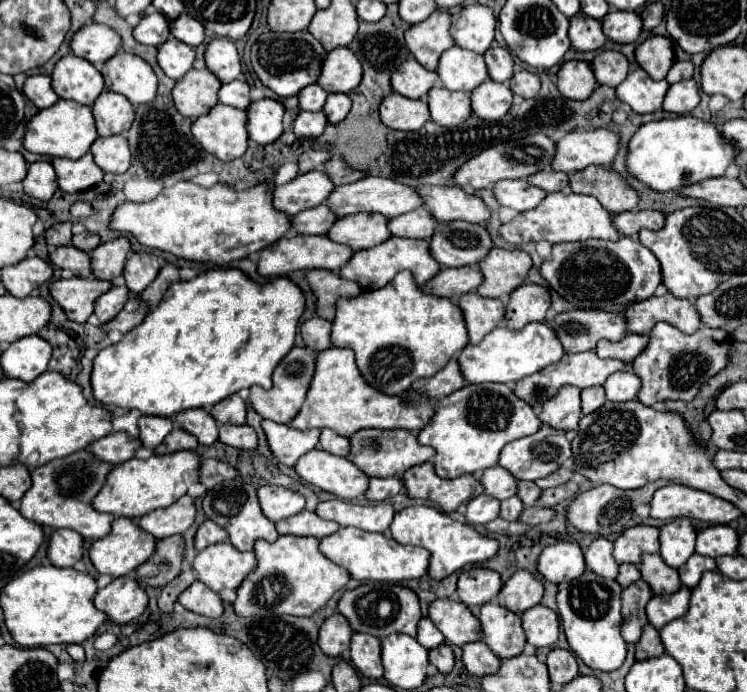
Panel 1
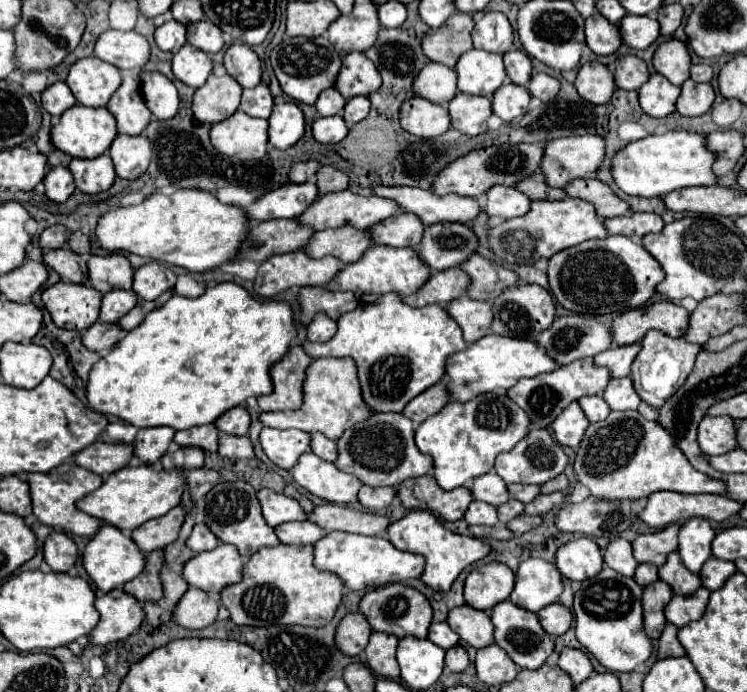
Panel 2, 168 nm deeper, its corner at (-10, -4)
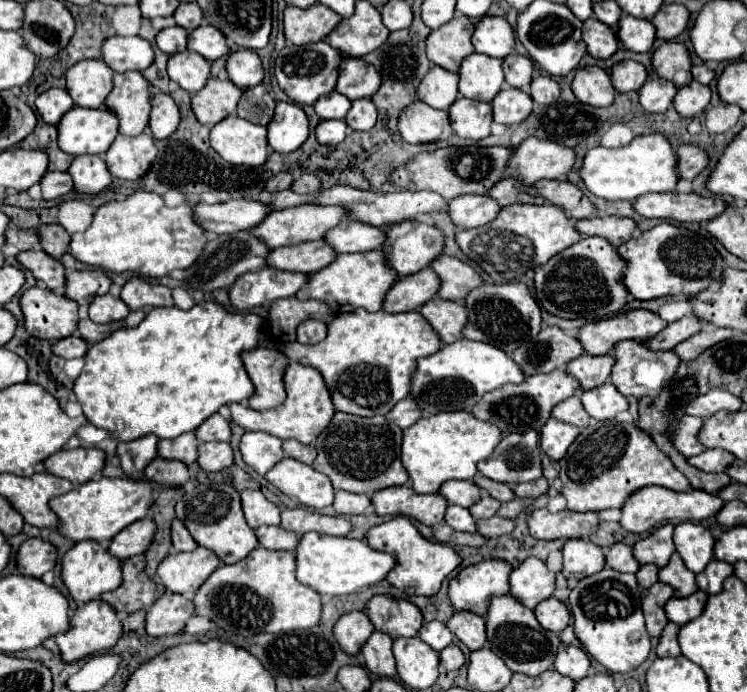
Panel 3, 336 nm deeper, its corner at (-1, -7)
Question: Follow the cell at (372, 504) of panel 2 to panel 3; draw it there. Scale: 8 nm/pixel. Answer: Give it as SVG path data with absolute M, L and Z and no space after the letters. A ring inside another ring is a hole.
M335 492L335 502L333 502L337 514L347 516L347 514L365 514L367 508L371 506L371 498L367 494L349 494L349 492Z

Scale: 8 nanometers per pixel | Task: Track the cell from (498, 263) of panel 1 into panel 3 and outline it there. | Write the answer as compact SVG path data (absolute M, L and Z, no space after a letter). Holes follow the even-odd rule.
M439 256L431 268L441 278L439 296L453 302L463 302L467 294L483 284L483 278L467 262L453 256Z

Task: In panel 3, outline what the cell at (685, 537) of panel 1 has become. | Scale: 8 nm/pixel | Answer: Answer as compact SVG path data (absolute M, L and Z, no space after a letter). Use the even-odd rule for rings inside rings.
M683 522L675 526L675 548L691 572L701 572L713 558L713 536L707 528L695 522Z

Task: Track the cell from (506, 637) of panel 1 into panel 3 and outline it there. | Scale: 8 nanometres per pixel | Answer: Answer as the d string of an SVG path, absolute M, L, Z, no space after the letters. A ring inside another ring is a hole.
M497 596L491 600L487 616L487 644L489 648L511 668L511 672L523 672L527 676L539 676L541 672L553 668L555 654L561 646L557 634L545 632L535 616L533 610L525 608L521 602L517 602L513 596Z

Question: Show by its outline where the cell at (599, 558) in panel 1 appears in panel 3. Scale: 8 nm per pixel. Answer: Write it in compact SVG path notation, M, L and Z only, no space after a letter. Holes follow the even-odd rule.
M615 542L607 554L605 554L605 564L617 572L637 572L639 564L631 554L631 546L623 542Z

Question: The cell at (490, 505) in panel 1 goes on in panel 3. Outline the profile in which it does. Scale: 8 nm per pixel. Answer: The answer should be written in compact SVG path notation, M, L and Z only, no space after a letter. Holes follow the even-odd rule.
M449 506L445 514L445 522L453 530L463 530L463 532L477 532L477 520L471 516L467 508L461 506Z

